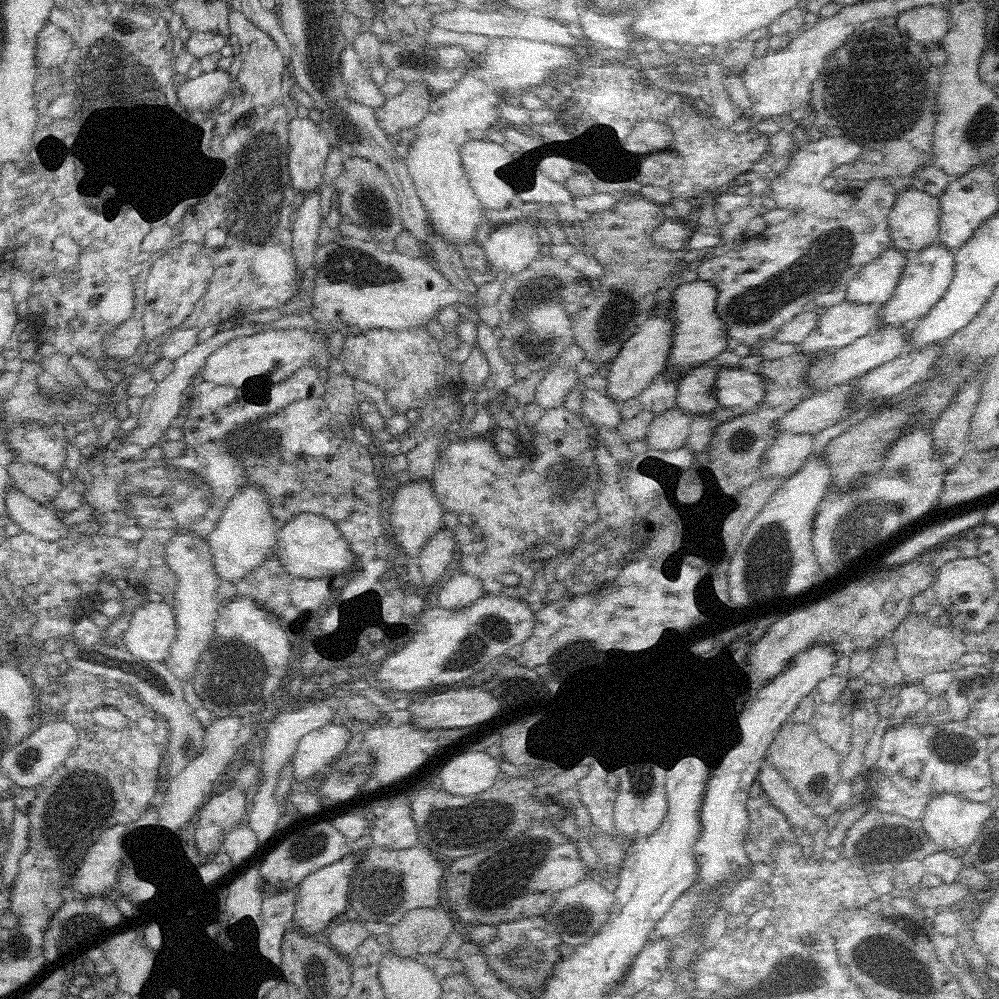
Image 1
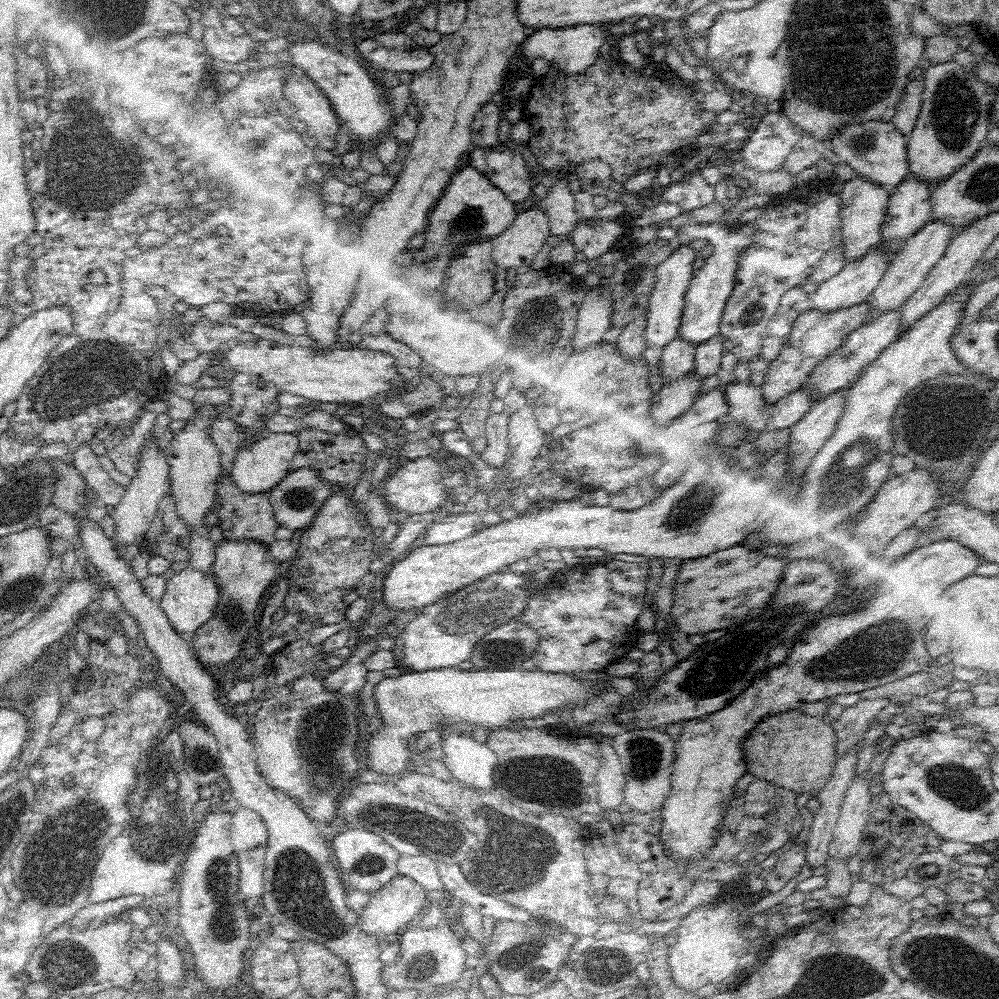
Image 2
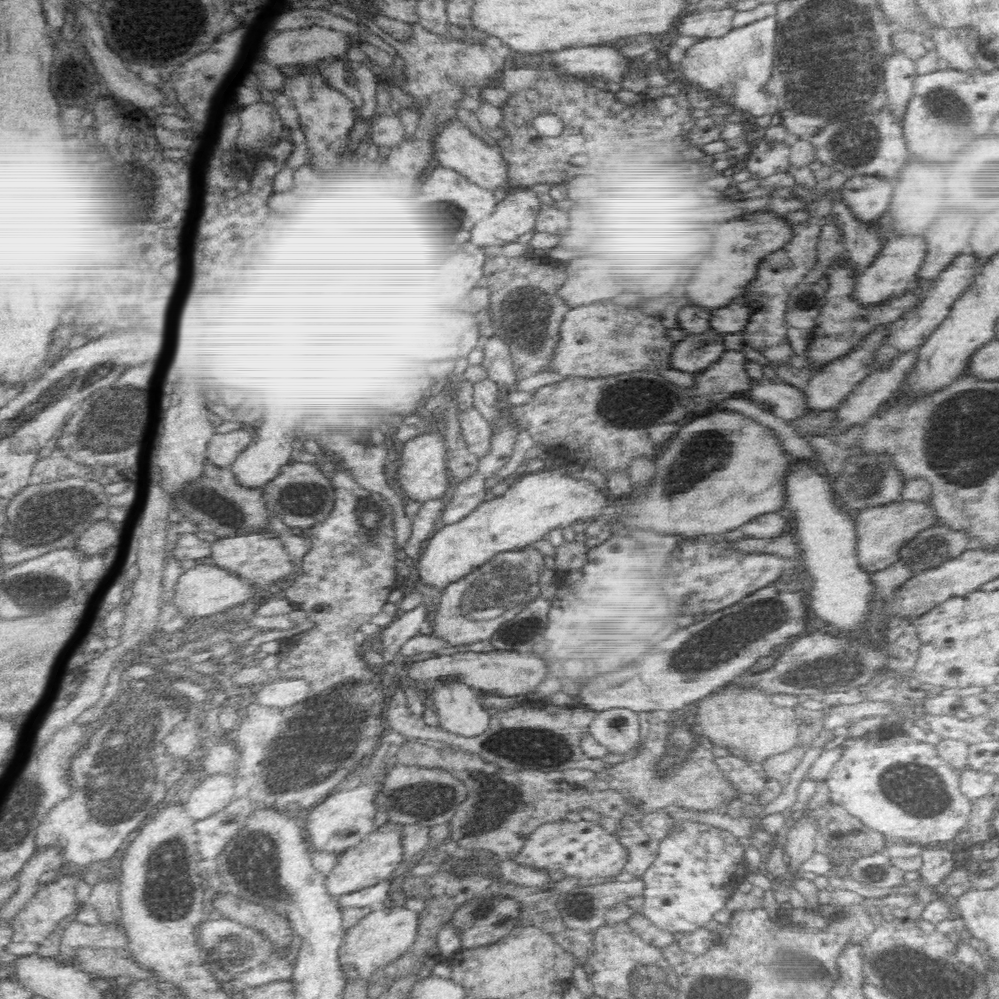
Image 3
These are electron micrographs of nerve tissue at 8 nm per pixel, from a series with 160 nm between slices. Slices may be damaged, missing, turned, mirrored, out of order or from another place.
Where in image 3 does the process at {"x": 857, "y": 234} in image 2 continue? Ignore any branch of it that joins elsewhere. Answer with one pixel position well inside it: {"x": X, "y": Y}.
{"x": 867, "y": 198}

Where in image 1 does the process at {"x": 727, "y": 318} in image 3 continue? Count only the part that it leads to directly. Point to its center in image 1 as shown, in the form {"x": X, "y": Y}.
{"x": 696, "y": 395}

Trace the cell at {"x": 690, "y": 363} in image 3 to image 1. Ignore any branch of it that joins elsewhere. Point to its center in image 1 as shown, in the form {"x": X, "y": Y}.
{"x": 669, "y": 432}

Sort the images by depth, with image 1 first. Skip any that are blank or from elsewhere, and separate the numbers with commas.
1, 2, 3

